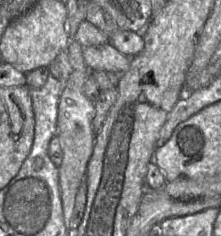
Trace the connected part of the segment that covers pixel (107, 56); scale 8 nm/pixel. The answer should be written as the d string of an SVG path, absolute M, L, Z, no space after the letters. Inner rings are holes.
M110 42L83 49L89 71L105 70L123 75L130 67L131 58L120 53Z

